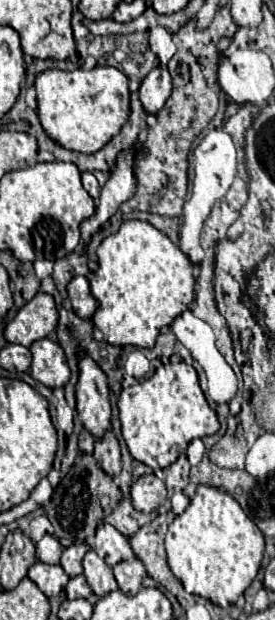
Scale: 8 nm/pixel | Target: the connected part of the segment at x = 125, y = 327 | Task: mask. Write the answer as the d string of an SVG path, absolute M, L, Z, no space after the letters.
M141 219L125 221L117 233L103 239L97 249L99 267L91 279L91 293L99 301L99 307L93 321L93 337L97 341L107 341L111 345L135 345L143 349L151 349L155 339L163 327L169 327L177 315L181 315L193 303L193 263L189 257L159 229Z

